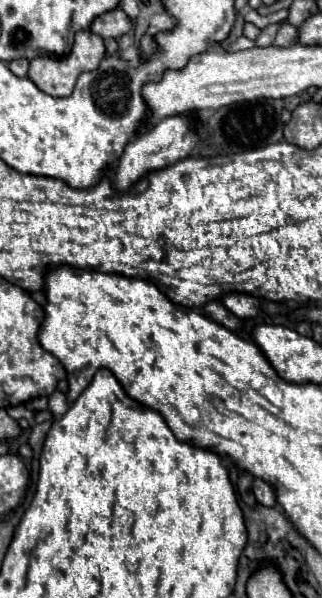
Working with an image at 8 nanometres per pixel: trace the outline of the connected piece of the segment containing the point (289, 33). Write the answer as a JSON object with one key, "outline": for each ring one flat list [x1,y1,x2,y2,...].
{"outline":[[282,25,277,32,274,45,288,47,296,40,297,35,298,30,292,25]]}

